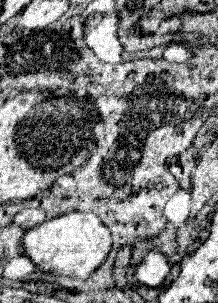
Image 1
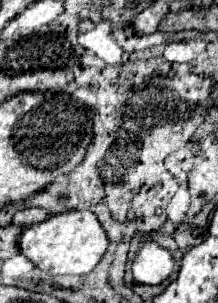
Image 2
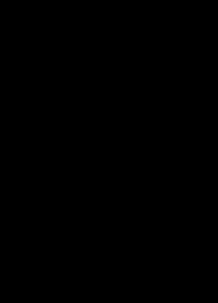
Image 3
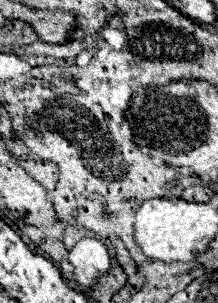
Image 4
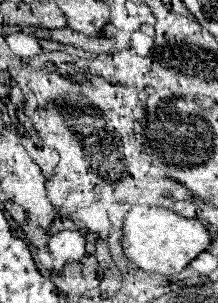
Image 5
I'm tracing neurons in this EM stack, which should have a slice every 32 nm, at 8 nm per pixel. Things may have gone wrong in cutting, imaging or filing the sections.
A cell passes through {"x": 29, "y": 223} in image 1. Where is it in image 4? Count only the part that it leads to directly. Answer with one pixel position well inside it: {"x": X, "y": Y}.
{"x": 194, "y": 193}

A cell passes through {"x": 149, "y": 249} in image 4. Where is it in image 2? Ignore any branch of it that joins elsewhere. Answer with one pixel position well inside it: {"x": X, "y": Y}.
{"x": 73, "y": 243}

